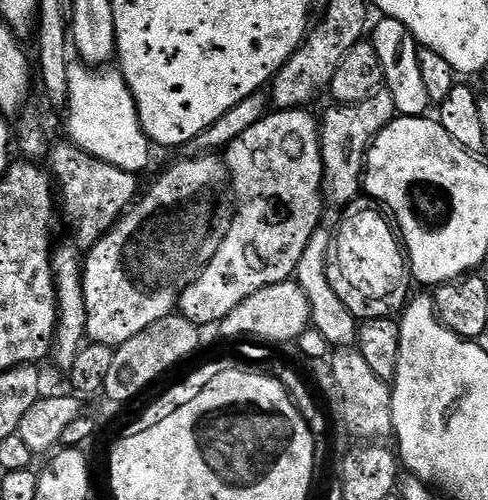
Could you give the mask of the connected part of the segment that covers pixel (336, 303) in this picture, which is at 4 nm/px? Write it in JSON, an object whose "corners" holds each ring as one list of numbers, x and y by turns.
{"corners":[[329,216,322,217,318,222,303,256,299,256,295,281,303,292,303,296,307,296,312,329,321,333,323,340,330,347,349,348,356,343,359,320,347,308,347,304,343,304,343,300,339,300,339,296,335,296,335,288,331,288,331,284,327,280,327,252,333,239,334,229,334,219,329,219]]}

